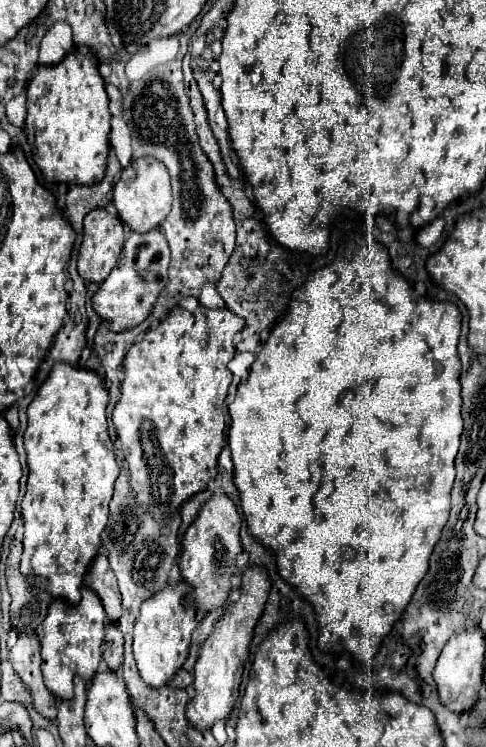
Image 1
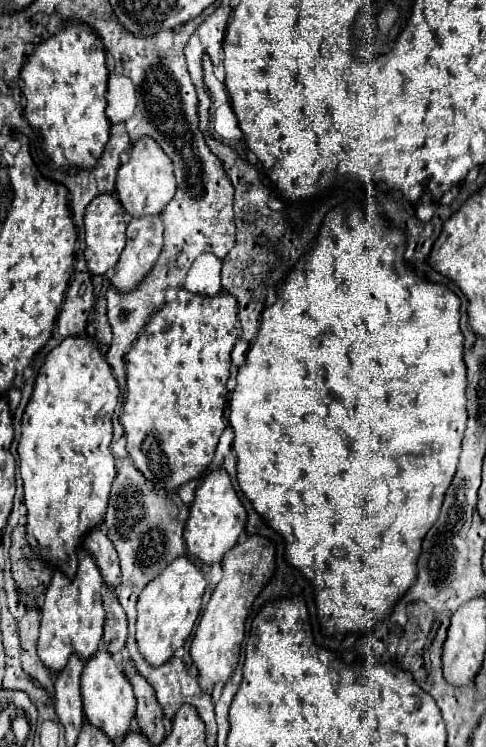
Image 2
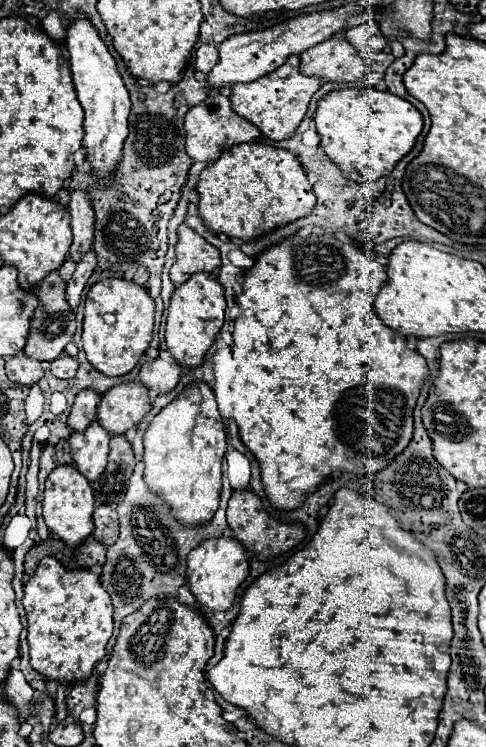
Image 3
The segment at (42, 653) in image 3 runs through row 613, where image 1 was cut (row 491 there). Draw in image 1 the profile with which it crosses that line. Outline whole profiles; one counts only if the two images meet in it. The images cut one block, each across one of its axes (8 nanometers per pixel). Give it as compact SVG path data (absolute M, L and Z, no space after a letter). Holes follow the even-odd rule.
M58 362L52 366L46 382L28 406L28 428L24 432L24 448L28 454L28 482L22 500L24 518L24 554L20 568L24 576L50 592L52 598L78 604L84 574L100 548L100 534L108 520L108 504L112 500L118 464L114 446L106 428L106 406L110 394L104 380L84 366Z

